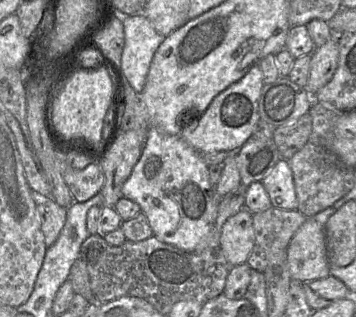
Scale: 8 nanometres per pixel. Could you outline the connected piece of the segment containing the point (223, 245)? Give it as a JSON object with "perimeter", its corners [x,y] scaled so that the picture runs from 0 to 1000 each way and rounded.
{"perimeter":[[[680,656],[638,691],[621,722],[618,782],[649,839],[694,826],[713,776],[711,672]]]}

